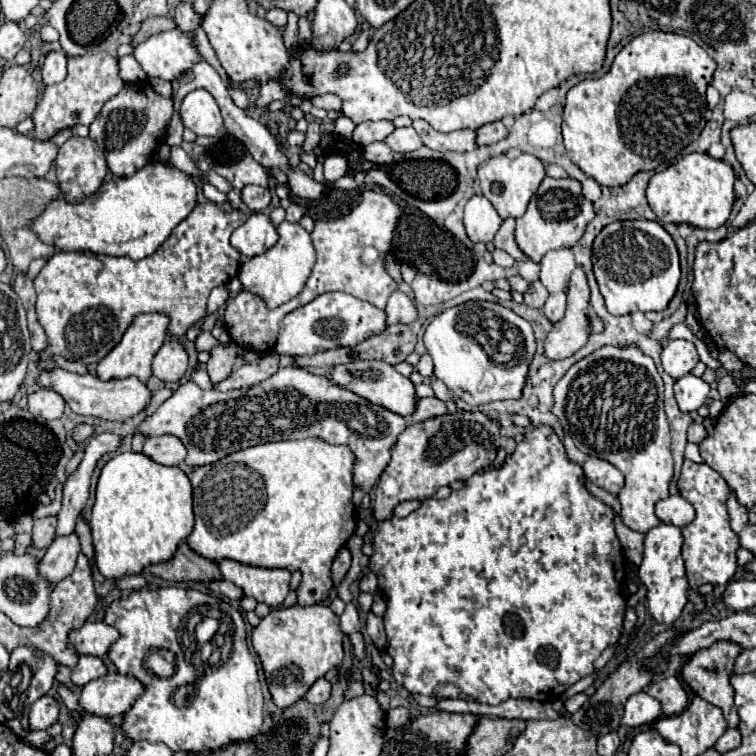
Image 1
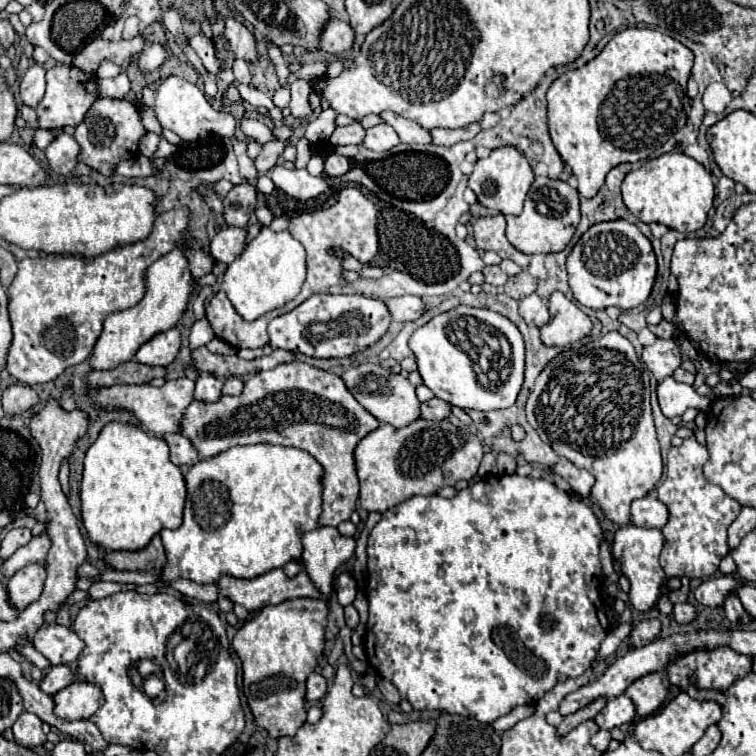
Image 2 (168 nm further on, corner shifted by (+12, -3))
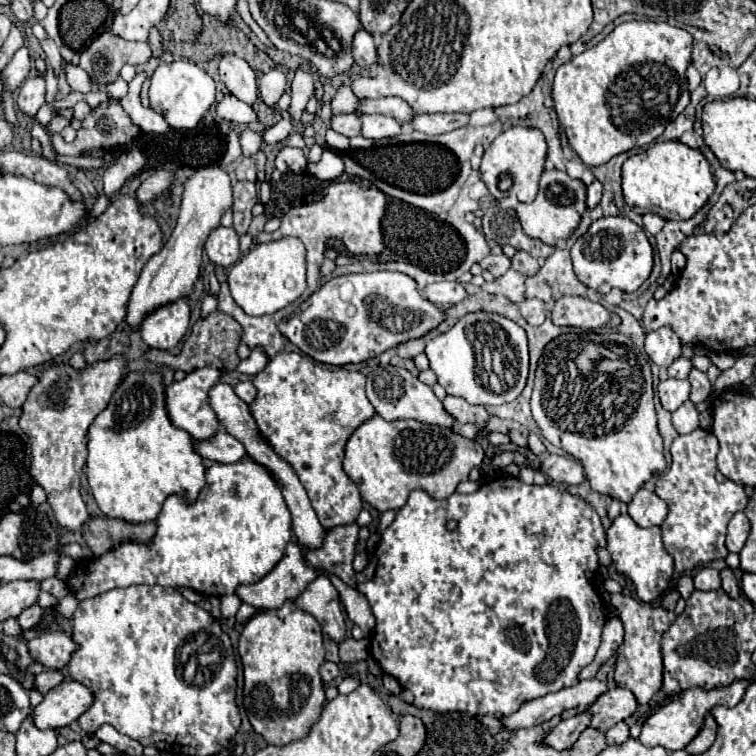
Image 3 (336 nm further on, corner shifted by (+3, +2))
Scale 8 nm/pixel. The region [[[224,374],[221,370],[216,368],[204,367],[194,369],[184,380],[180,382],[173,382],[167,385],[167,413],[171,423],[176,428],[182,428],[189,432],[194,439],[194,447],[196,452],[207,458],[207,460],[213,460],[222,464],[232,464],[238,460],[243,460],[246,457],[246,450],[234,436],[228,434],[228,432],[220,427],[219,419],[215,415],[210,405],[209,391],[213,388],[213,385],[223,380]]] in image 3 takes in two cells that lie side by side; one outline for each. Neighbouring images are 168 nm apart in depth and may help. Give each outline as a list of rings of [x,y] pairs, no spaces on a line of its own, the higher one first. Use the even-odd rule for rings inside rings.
[[[204,367],[194,369],[184,380],[167,385],[167,413],[176,428],[182,428],[193,436],[194,441],[210,440],[220,429],[219,419],[210,405],[209,391],[213,385],[223,380],[224,374],[216,368]]]
[[[222,427],[210,440],[194,441],[194,447],[203,459],[222,464],[232,464],[246,457],[243,444]]]

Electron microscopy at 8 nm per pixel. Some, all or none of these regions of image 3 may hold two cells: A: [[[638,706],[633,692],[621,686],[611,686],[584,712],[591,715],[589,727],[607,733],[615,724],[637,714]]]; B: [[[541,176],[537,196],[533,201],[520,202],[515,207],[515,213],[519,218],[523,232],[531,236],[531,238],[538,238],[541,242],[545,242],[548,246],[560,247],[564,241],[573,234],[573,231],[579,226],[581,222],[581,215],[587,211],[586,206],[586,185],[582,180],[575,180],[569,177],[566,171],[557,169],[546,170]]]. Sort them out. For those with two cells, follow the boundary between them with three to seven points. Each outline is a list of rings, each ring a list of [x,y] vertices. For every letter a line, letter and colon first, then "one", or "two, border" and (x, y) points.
A: one
B: one

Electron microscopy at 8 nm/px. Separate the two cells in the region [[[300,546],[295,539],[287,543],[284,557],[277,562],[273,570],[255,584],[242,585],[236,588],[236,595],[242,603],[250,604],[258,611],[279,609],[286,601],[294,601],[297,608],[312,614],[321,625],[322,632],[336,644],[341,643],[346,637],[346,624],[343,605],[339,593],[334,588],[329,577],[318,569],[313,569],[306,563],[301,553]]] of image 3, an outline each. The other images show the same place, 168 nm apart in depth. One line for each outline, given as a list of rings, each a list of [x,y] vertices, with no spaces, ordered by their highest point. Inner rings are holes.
[[[295,539],[288,542],[284,551],[284,557],[281,557],[281,560],[277,562],[273,570],[264,578],[255,582],[255,584],[238,586],[236,588],[237,597],[242,603],[250,604],[250,606],[254,606],[258,611],[279,609],[286,601],[294,601],[313,580],[317,579],[320,572],[320,570],[313,569],[313,567],[306,563],[306,559],[301,552],[300,546],[296,543]]]
[[[319,572],[317,579],[295,598],[294,603],[297,608],[312,614],[321,625],[325,636],[336,644],[347,637],[346,618],[339,593],[324,572]]]

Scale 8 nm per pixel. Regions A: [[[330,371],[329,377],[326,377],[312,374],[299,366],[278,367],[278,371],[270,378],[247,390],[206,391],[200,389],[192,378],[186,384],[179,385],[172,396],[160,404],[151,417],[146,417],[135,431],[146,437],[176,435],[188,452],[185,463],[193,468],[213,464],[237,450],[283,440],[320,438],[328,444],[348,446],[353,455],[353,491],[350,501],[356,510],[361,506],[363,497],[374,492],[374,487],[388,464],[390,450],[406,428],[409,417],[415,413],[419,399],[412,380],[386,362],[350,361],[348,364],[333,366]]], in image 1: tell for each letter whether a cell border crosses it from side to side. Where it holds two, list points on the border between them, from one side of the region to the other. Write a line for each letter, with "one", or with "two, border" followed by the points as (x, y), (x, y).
A: two, border (328, 377), (373, 403), (398, 413), (407, 420)

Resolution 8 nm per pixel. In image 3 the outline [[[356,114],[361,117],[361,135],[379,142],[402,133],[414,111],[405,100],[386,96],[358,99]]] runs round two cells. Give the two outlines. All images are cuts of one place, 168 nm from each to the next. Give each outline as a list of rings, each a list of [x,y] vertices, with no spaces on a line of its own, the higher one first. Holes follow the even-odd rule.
[[[386,96],[384,98],[360,98],[356,114],[361,115],[385,114],[392,116],[397,123],[404,126],[413,119],[414,111],[405,100]]]
[[[385,114],[361,115],[361,123],[361,135],[378,142],[397,136],[403,131],[402,125]]]

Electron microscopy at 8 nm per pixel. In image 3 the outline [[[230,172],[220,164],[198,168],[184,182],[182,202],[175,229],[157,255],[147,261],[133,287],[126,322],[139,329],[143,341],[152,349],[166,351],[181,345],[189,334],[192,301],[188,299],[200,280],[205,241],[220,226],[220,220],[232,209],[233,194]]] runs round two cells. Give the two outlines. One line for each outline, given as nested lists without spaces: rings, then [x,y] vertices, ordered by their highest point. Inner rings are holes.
[[[217,164],[212,167],[198,168],[184,182],[184,192],[175,229],[157,255],[153,255],[147,261],[133,287],[125,320],[134,329],[139,329],[143,318],[155,308],[174,302],[181,297],[189,297],[196,290],[196,284],[200,280],[201,257],[205,241],[212,230],[220,226],[223,214],[230,211],[233,206],[233,183],[229,175],[227,168]]]
[[[181,297],[149,312],[139,327],[143,341],[152,349],[166,352],[181,345],[191,327],[191,307],[192,301]]]

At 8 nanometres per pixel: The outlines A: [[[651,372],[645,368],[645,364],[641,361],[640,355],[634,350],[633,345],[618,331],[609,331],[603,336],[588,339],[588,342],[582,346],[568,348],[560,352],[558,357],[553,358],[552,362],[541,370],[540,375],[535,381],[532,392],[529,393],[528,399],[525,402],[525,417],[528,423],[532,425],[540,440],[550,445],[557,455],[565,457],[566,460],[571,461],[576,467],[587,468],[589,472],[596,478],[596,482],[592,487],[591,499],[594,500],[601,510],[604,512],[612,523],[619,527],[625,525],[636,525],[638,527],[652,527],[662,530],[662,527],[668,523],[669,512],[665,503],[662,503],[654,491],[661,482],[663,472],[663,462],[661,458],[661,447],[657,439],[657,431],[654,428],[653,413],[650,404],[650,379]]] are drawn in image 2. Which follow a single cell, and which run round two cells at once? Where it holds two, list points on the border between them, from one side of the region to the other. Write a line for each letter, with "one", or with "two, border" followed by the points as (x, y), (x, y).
A: two, border (653, 493), (651, 492), (636, 498), (631, 503), (629, 513), (632, 523)

